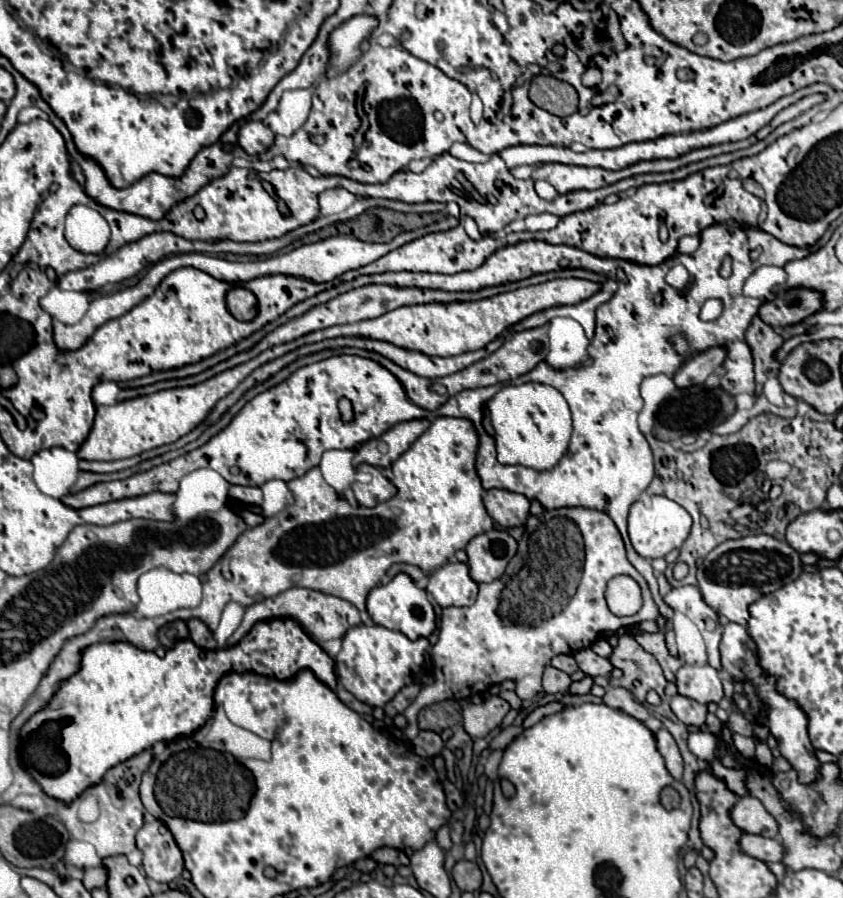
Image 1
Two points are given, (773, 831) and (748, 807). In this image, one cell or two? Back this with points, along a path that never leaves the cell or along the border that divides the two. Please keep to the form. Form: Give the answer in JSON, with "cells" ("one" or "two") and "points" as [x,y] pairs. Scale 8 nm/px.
{"cells":"one","points":[[774,830]]}

